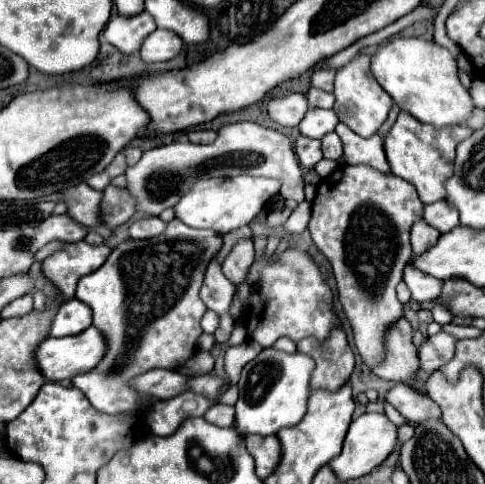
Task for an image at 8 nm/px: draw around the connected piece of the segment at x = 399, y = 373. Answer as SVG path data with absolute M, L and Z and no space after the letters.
M397 319L387 327L383 337L385 357L379 365L373 367L373 373L389 381L407 381L415 389L423 391L423 385L417 381L417 347L411 343L411 325L407 319Z

